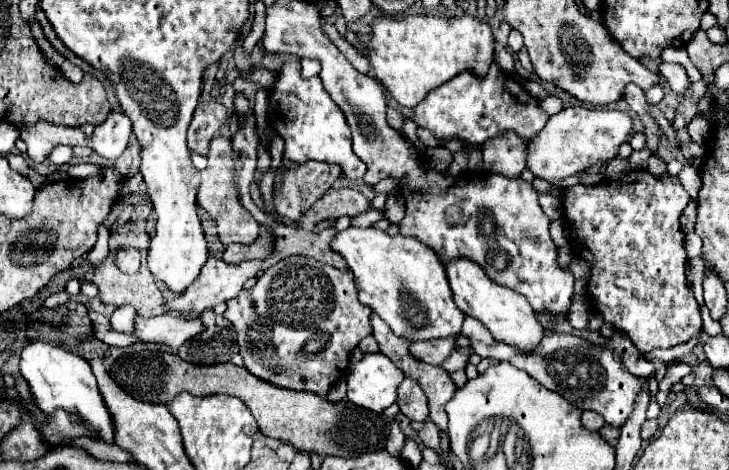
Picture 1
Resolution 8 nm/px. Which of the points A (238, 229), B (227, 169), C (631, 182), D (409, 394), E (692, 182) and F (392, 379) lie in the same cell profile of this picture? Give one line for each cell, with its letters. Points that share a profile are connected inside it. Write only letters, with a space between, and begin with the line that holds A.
A B
C
D
E
F

